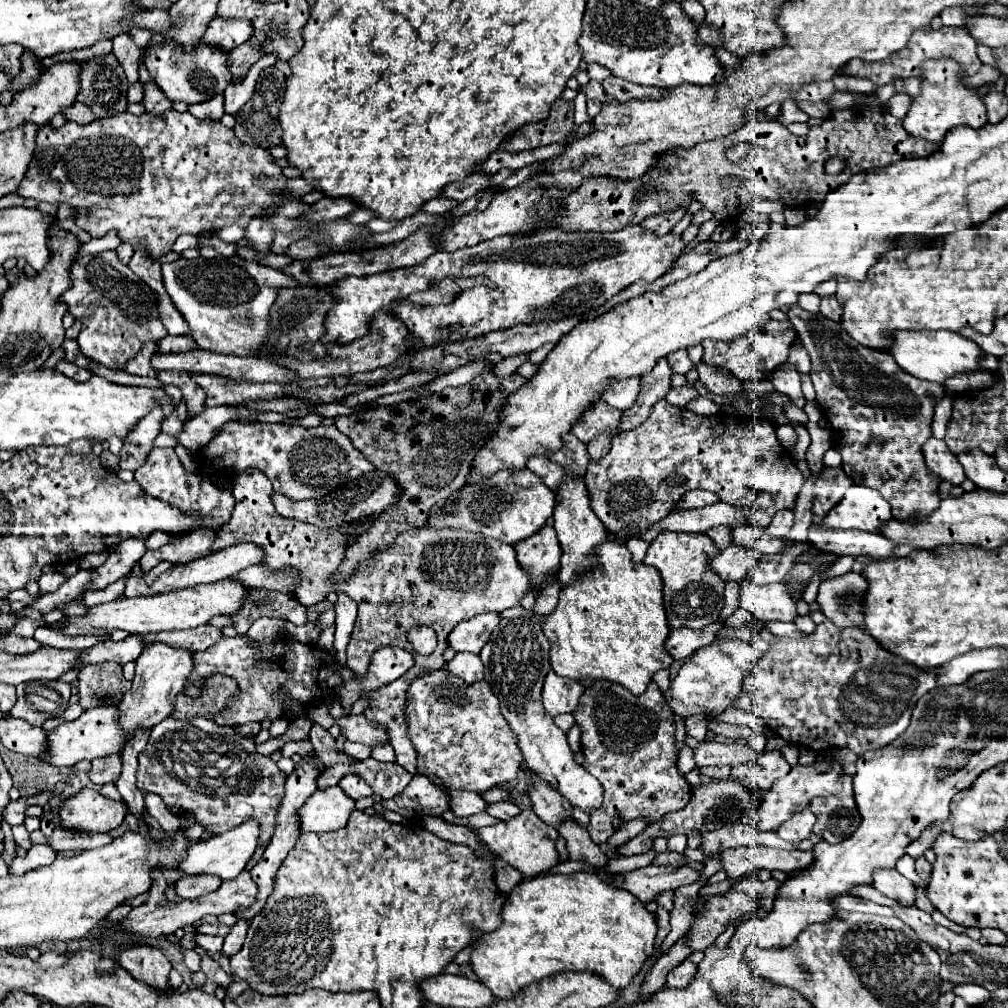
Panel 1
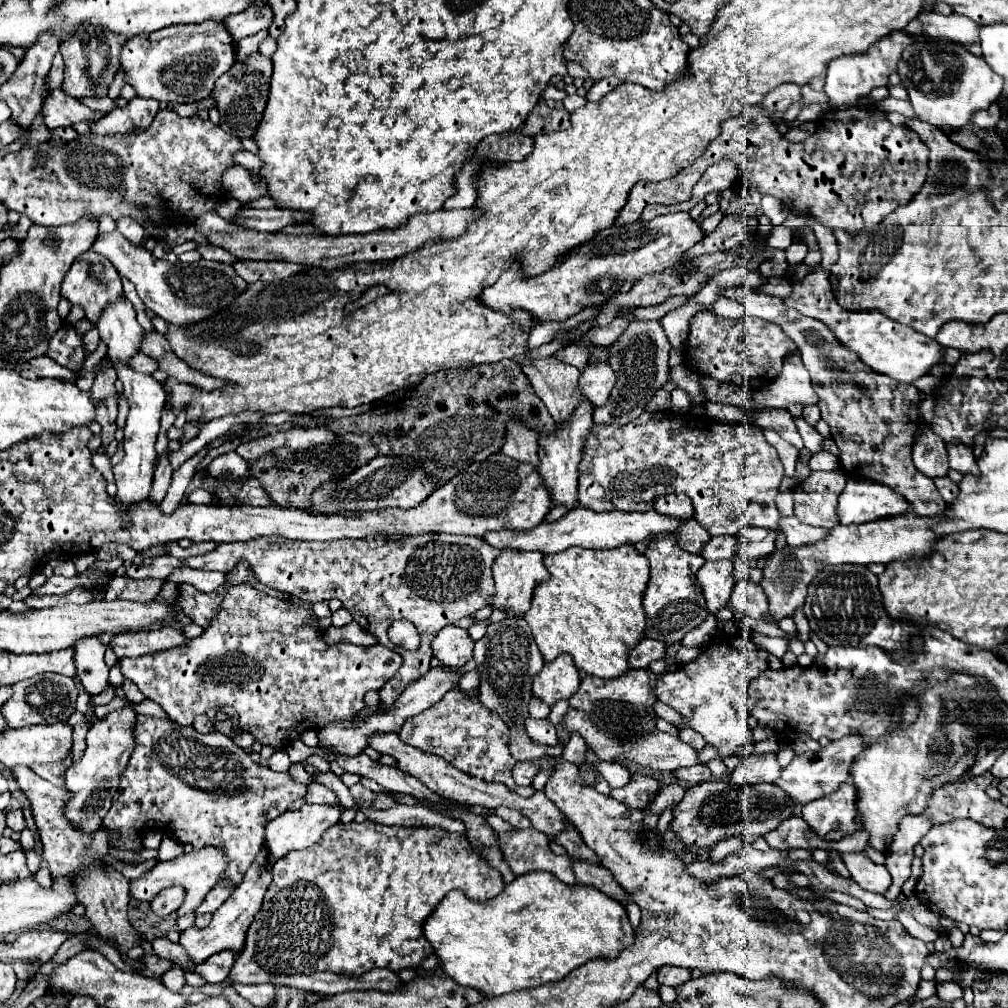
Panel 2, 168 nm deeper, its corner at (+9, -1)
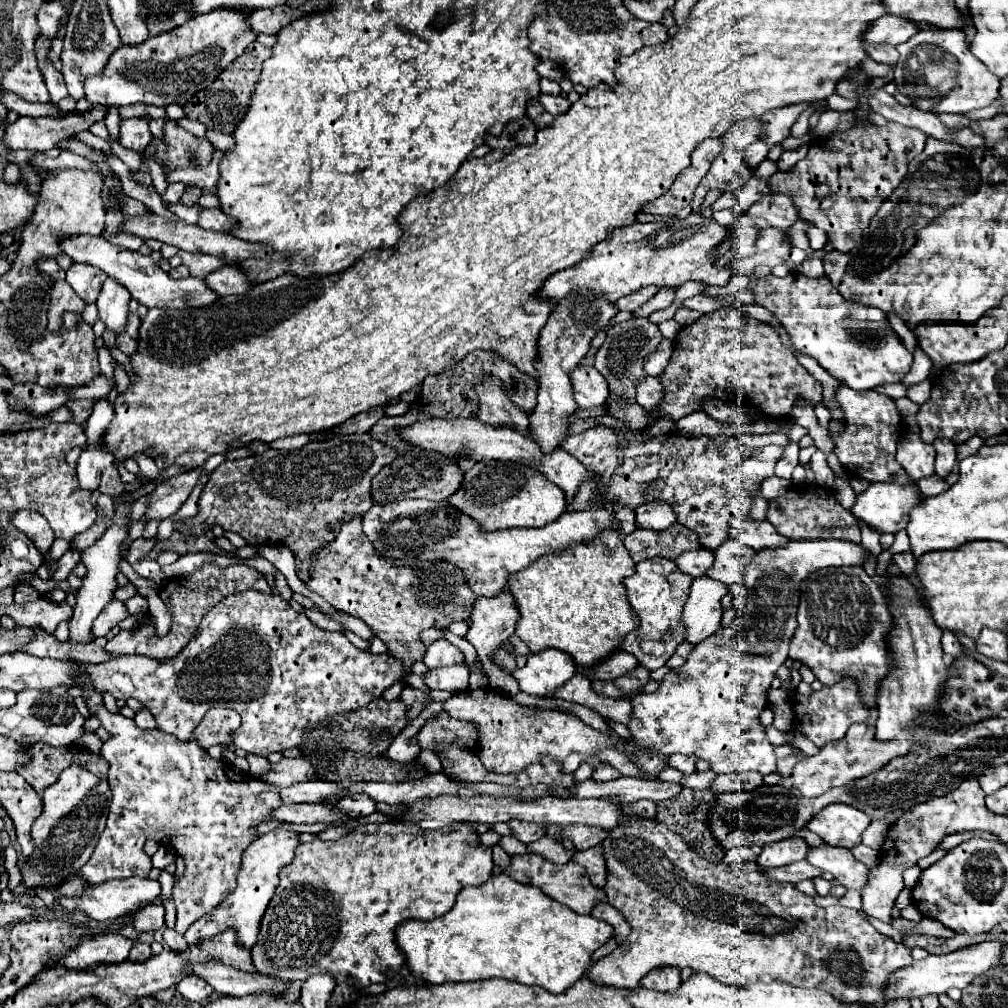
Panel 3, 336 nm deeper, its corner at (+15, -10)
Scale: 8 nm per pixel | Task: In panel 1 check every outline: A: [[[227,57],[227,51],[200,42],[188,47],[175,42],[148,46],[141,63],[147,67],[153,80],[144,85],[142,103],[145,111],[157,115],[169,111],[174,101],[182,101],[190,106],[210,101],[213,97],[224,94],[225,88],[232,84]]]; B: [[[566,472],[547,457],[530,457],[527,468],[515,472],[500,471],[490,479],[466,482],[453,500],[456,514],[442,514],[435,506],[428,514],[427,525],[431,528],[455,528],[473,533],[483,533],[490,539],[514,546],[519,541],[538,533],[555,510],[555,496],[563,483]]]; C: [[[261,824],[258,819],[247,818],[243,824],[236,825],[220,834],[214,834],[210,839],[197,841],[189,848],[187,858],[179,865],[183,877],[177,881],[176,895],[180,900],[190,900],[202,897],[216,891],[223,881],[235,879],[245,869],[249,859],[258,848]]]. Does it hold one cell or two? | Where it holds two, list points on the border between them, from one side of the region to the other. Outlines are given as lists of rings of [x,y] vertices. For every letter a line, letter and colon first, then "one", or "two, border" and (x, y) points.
A: two, border (152, 81), (161, 91), (172, 102)
B: two, border (526, 469), (531, 470), (556, 493)
C: two, border (183, 874), (205, 872), (224, 879)

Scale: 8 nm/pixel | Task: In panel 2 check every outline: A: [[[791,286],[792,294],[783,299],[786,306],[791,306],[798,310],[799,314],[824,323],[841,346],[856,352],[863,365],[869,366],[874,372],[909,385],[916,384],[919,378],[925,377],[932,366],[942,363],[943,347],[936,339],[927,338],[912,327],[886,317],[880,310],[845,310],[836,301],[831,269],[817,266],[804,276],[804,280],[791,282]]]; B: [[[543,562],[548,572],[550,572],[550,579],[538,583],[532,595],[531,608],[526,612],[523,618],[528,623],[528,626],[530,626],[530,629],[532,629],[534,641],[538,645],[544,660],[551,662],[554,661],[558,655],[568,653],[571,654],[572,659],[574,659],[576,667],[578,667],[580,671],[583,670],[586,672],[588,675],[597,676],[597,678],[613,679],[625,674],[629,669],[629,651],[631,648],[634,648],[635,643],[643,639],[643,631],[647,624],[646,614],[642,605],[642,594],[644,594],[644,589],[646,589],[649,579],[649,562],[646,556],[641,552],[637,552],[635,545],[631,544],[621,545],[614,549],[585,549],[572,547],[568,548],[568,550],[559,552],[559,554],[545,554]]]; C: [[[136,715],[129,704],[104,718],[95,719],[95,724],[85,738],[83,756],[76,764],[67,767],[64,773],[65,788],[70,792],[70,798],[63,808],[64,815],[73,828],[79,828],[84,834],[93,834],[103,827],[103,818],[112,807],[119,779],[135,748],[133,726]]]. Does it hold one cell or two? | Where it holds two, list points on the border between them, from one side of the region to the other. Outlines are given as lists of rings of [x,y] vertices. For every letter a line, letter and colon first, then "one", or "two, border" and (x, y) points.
A: one
B: one
C: one

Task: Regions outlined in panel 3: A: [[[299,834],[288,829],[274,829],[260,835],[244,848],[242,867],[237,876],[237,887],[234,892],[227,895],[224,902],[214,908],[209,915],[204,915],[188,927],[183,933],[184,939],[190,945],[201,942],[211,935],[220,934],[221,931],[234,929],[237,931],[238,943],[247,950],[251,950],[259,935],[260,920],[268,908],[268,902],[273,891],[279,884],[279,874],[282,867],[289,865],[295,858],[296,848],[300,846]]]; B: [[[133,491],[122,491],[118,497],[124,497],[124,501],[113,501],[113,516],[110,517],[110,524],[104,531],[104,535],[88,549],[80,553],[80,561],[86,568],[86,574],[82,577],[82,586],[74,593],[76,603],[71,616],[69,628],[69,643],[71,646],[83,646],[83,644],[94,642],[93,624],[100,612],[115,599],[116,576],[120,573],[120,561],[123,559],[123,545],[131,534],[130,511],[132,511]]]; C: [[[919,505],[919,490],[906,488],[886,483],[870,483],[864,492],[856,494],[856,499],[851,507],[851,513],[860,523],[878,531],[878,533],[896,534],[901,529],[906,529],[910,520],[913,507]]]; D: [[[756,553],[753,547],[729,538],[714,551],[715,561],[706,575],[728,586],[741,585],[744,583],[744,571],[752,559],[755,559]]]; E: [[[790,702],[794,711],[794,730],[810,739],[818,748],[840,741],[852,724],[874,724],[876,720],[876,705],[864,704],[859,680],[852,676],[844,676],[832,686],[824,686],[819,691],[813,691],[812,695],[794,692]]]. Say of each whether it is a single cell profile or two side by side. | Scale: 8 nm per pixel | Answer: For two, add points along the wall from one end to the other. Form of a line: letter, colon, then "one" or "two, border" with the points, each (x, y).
A: one
B: one
C: one
D: one
E: one

